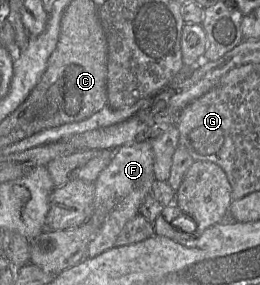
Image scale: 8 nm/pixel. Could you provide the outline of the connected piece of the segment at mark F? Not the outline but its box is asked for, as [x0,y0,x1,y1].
[87,141,154,258]

